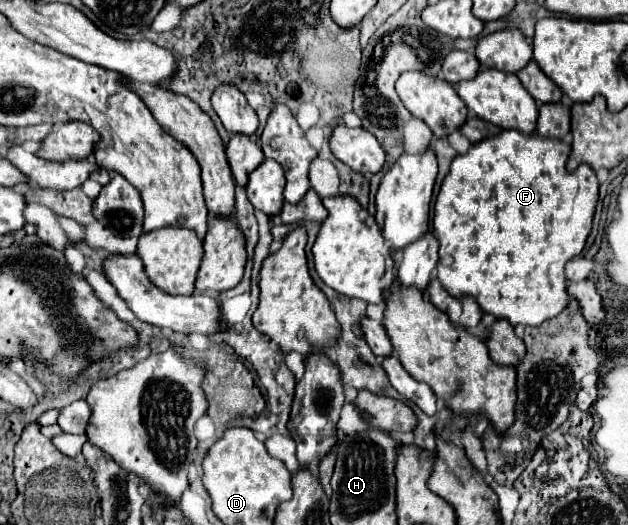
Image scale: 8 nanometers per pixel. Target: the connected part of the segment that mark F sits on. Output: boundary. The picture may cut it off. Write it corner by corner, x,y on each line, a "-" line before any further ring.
504,130
452,160
434,204
432,222
434,236
440,242
436,278
452,296
474,296
484,312
504,318
512,326
540,326
568,308
564,264
584,250
598,202
594,170
580,164
574,172
566,172
568,156
570,146
562,140

